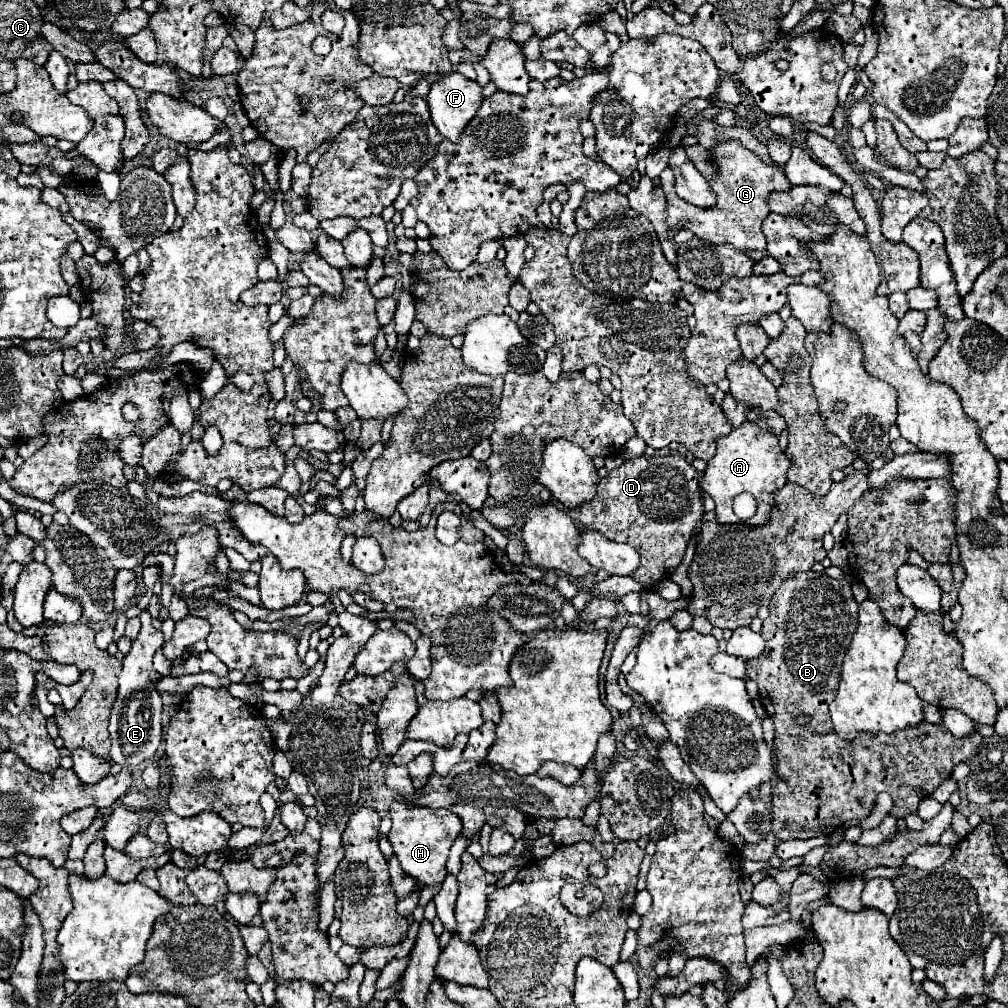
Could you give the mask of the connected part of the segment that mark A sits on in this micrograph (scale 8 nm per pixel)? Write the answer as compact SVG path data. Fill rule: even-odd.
M743 422L739 428L733 428L731 434L721 436L717 444L717 454L707 462L705 480L701 488L715 500L715 514L719 522L741 522L759 526L769 520L771 508L775 506L773 494L787 484L787 470L791 468L791 458L785 450L779 448L779 436L761 428L755 422ZM741 492L749 492L757 498L757 514L747 520L741 520L733 512L733 498Z

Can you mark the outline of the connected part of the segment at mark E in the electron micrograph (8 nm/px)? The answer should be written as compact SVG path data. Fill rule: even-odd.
M145 610L141 616L141 632L131 646L131 652L123 660L123 672L119 674L117 698L109 716L109 734L111 734L111 760L123 766L137 768L141 762L153 758L163 740L161 732L161 694L155 690L151 672L153 672L153 654L163 646L163 632L155 630L151 616Z

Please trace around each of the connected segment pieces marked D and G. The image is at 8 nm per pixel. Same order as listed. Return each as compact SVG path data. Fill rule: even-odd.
M677 450L667 456L641 456L629 462L623 462L619 468L611 470L607 478L601 478L597 484L597 494L589 504L583 504L579 508L579 522L585 528L585 532L601 532L611 542L623 542L631 544L641 554L641 568L633 574L637 582L643 584L645 590L655 590L661 580L669 576L673 568L679 566L687 542L691 538L691 532L699 518L705 514L703 510L703 498L699 492L699 474L697 470L687 462L685 456L681 456Z
M737 140L729 144L719 144L713 150L713 160L719 166L717 180L711 182L713 192L717 194L717 208L693 208L679 196L667 196L667 212L669 226L679 226L685 222L685 228L691 230L697 238L713 242L713 244L733 244L737 250L765 250L767 240L761 232L761 224L767 218L769 196L775 190L789 192L789 180L779 168L769 168L761 164L753 152L737 144Z

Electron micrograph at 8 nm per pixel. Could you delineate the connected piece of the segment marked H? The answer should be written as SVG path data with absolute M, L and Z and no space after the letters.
M393 802L389 808L393 826L389 842L399 858L401 868L425 886L441 884L447 876L447 856L453 840L461 834L461 820L451 810L429 810L425 806L411 806L409 802Z

